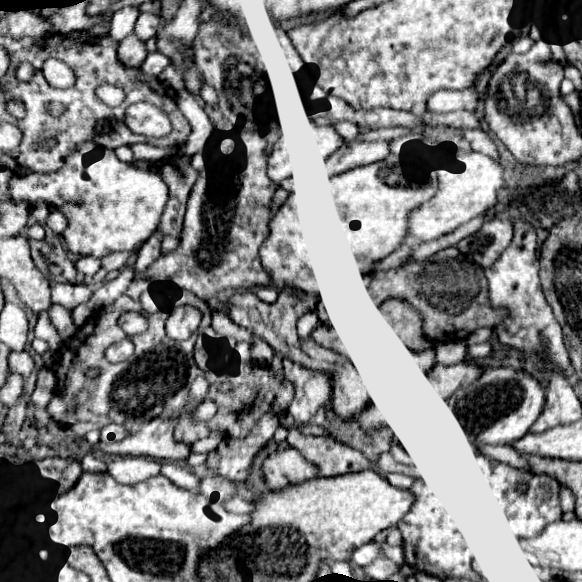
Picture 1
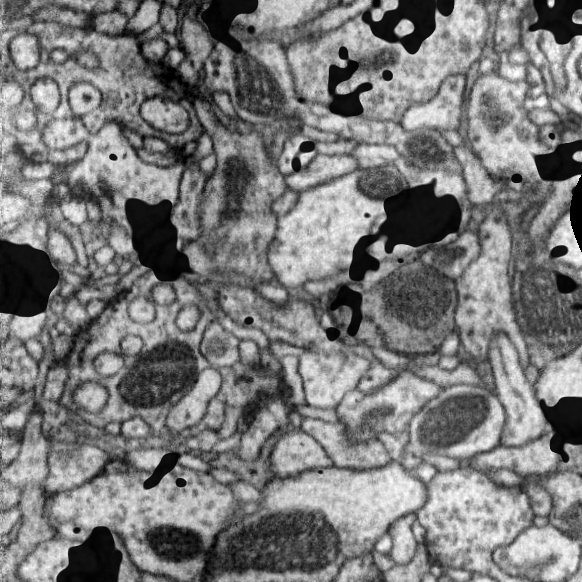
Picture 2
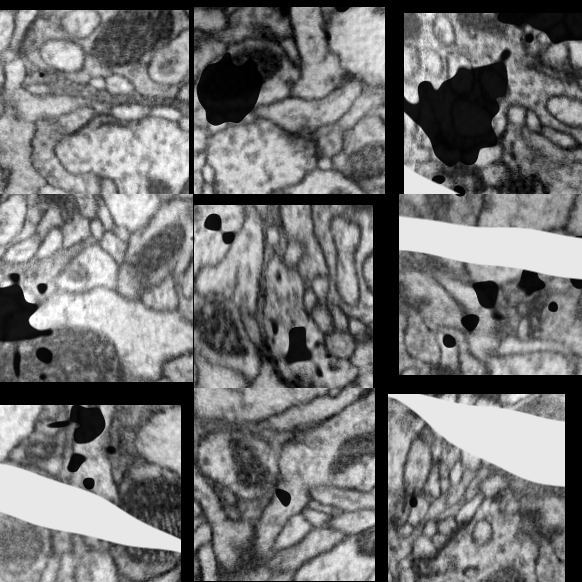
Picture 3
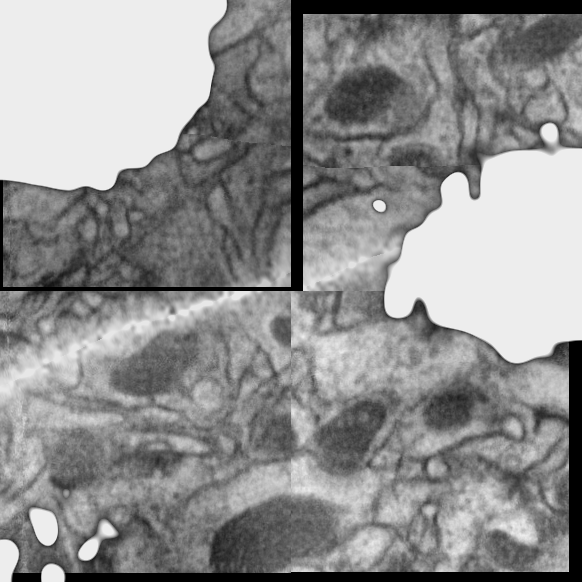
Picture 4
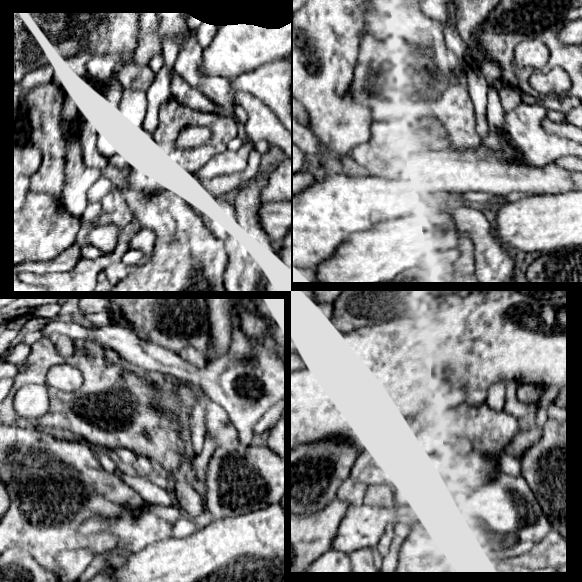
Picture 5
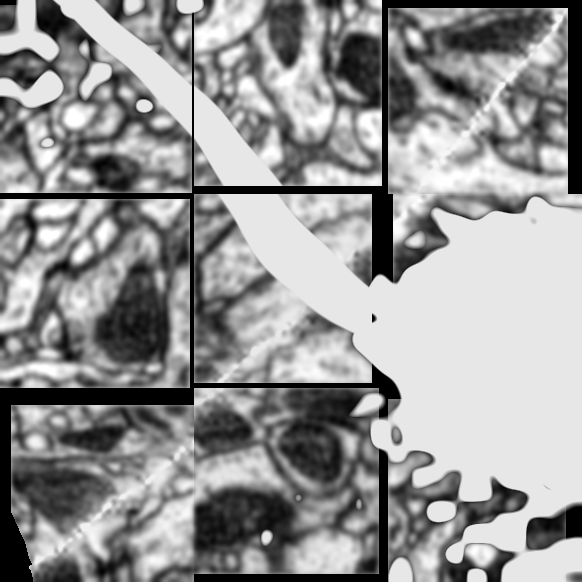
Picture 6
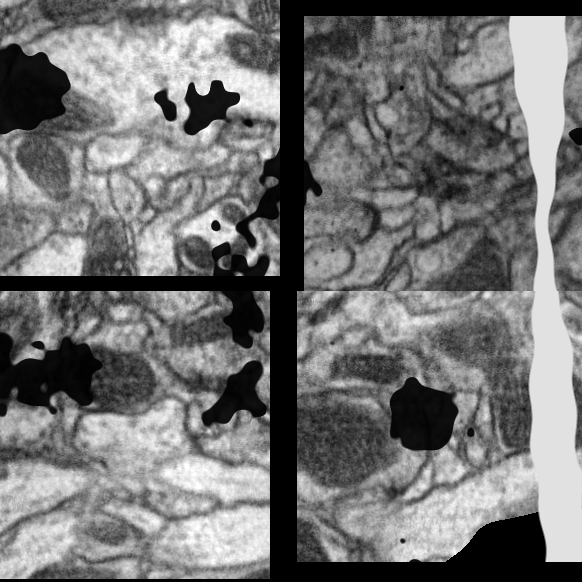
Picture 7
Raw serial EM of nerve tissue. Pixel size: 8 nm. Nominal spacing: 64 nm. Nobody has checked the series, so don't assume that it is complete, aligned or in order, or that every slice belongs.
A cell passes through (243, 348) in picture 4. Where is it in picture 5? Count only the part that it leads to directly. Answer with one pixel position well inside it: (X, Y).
(197, 421)

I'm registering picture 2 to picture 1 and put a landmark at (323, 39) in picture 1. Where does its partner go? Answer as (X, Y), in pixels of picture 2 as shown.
(312, 44)

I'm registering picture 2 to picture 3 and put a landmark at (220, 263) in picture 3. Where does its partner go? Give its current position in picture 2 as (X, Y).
(424, 106)

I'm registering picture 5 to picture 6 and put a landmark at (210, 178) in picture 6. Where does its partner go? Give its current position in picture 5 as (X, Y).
(249, 176)

